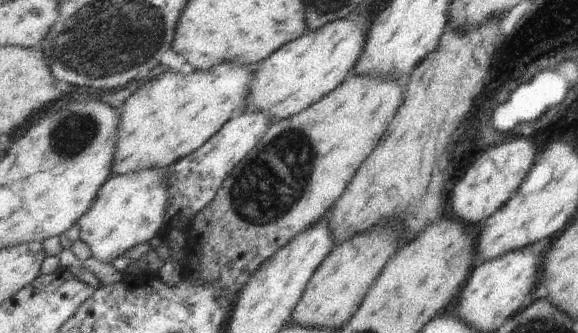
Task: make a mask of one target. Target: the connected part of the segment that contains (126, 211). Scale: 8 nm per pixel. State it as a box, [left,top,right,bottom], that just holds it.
[78,168,171,263]

